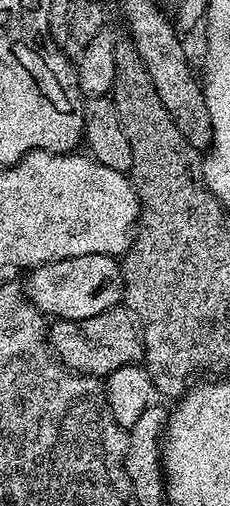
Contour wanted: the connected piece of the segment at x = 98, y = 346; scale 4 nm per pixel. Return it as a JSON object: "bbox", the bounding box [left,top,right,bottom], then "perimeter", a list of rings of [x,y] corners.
{"bbox":[49,307,143,378],"perimeter":[[[126,307],[110,308],[93,318],[80,320],[55,320],[49,328],[51,351],[59,357],[59,362],[73,372],[81,372],[84,376],[105,378],[113,370],[121,370],[121,366],[139,364],[143,358],[143,337],[139,334],[139,326],[134,316]]]}

